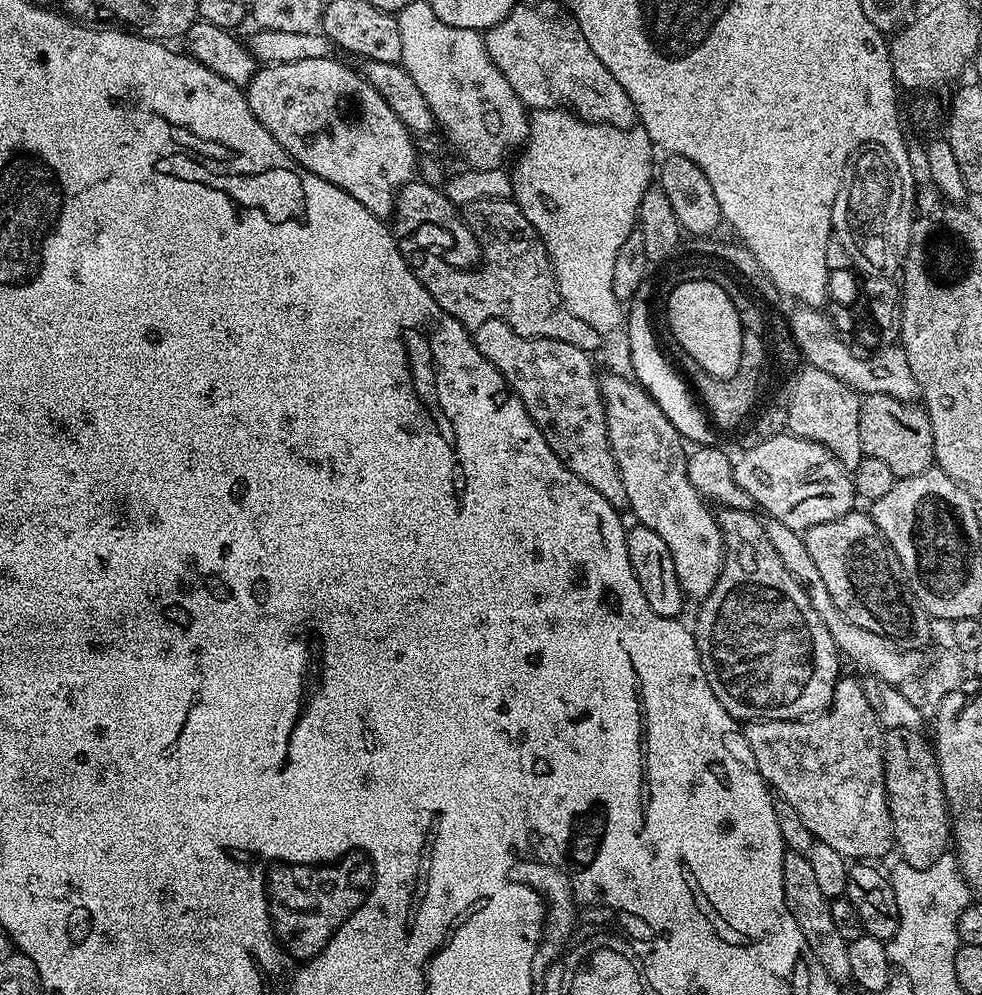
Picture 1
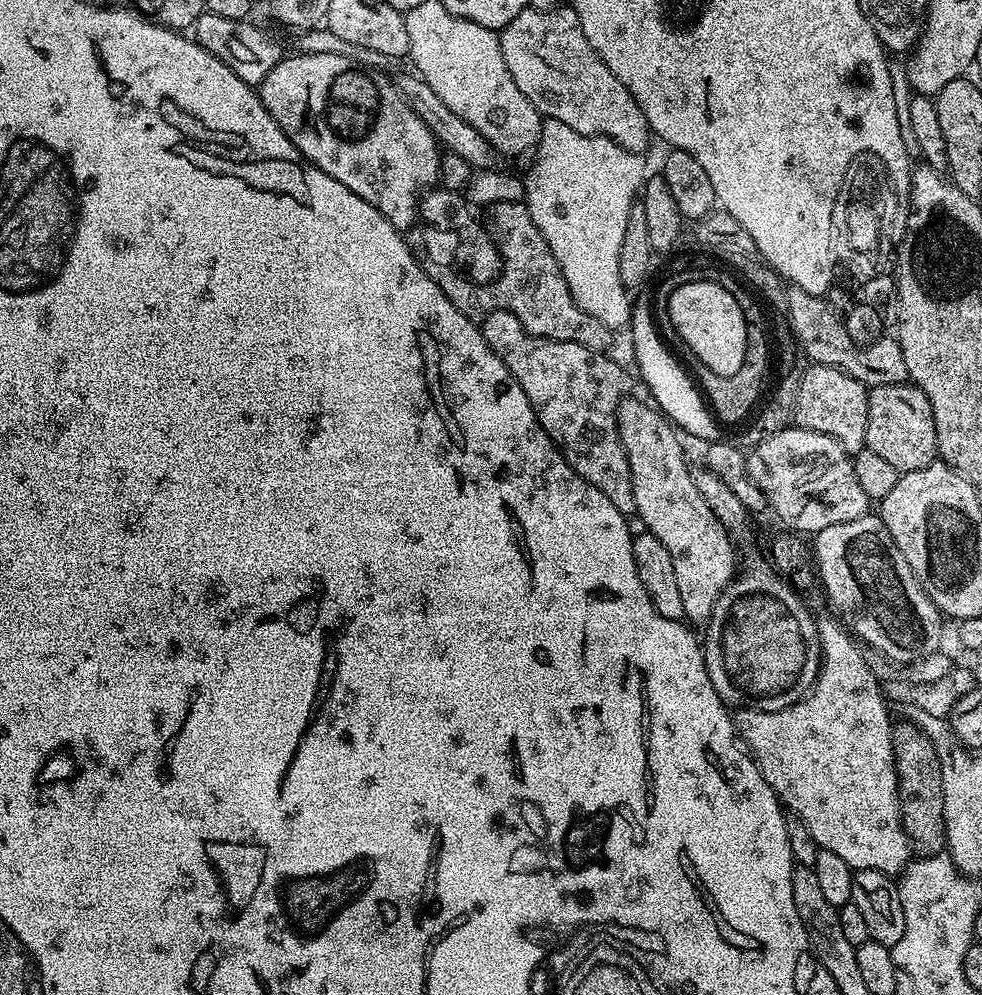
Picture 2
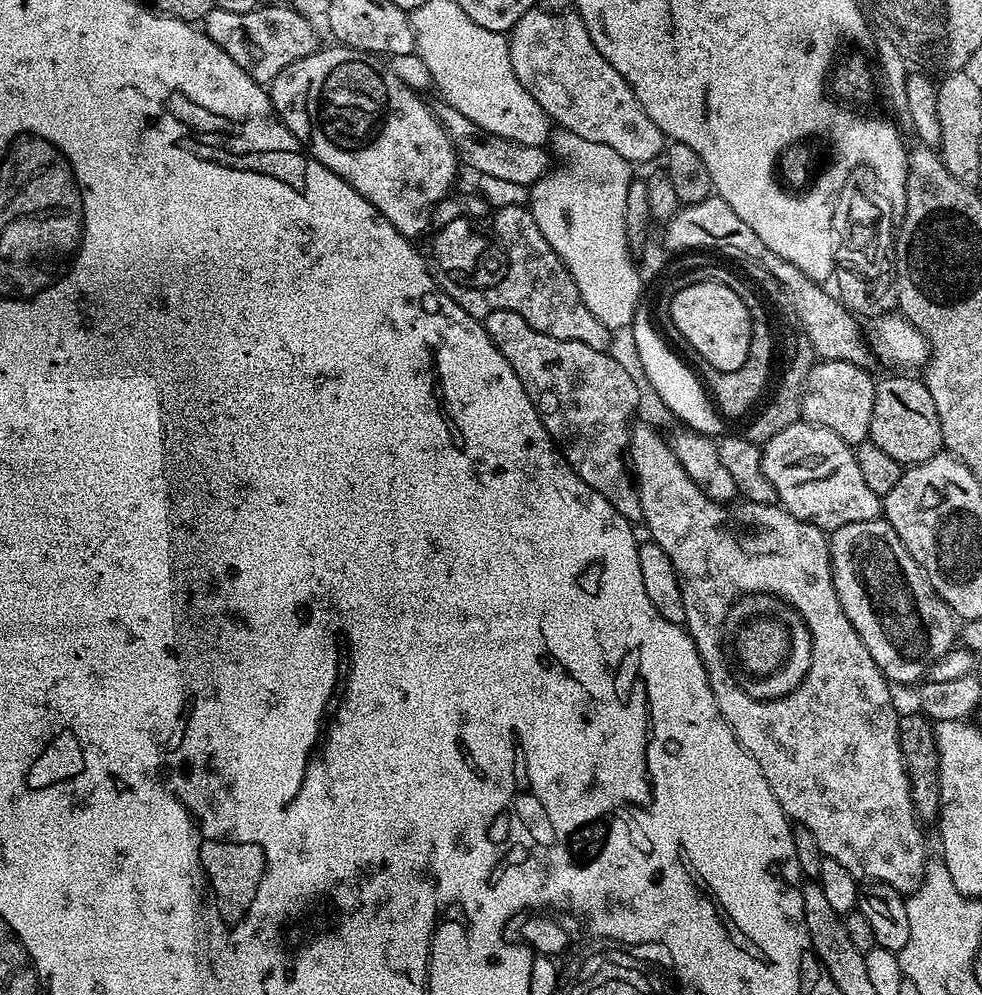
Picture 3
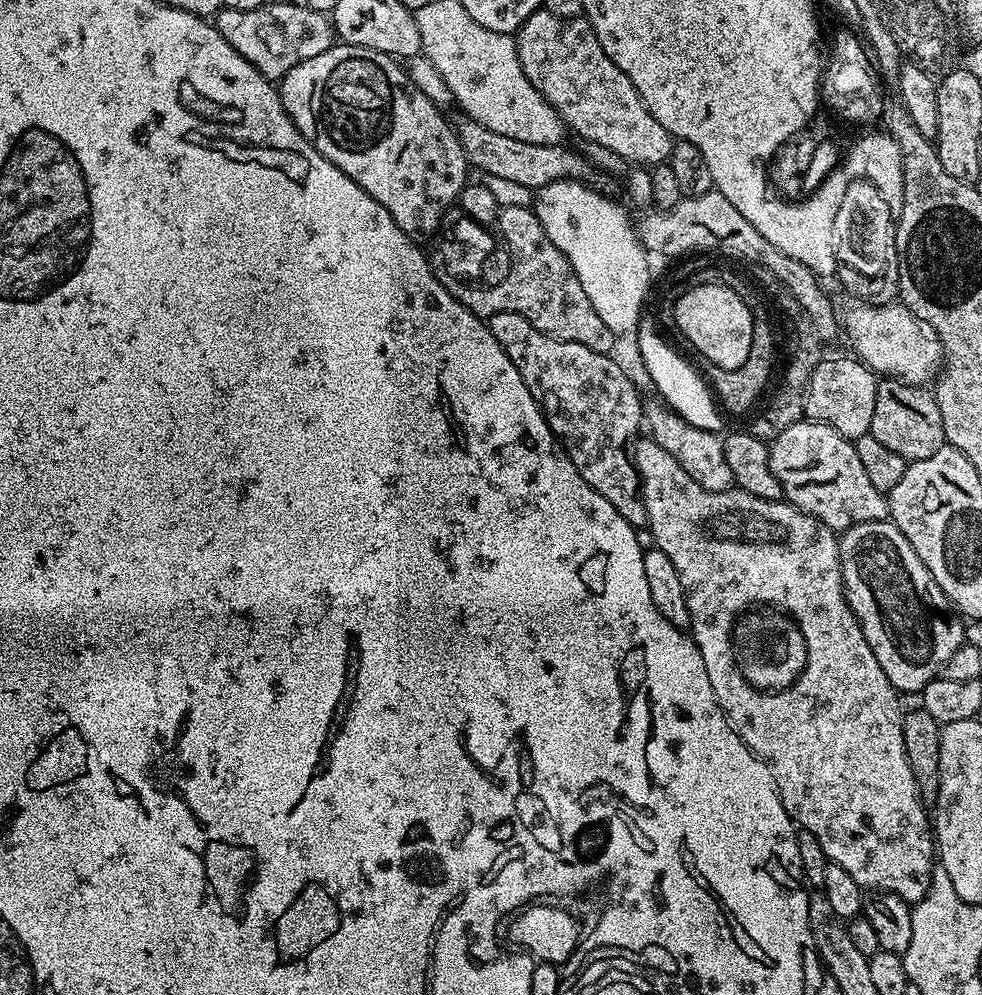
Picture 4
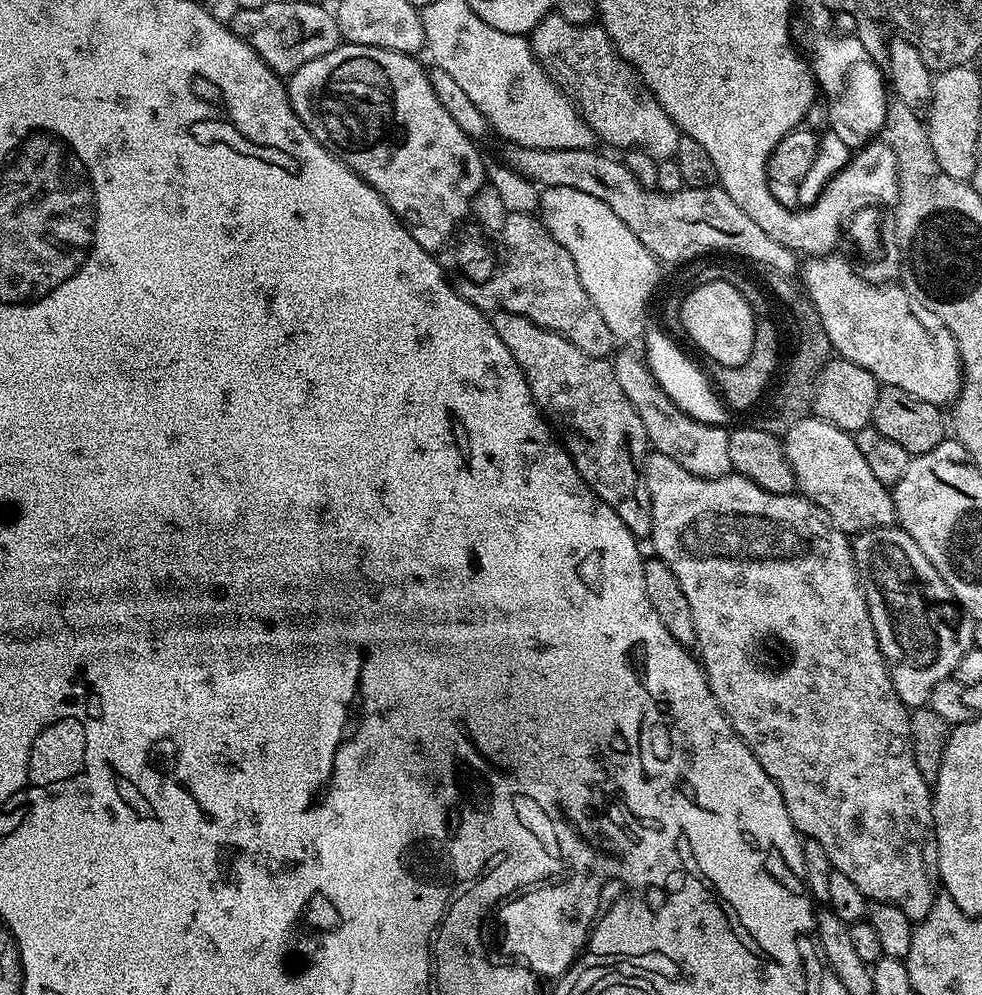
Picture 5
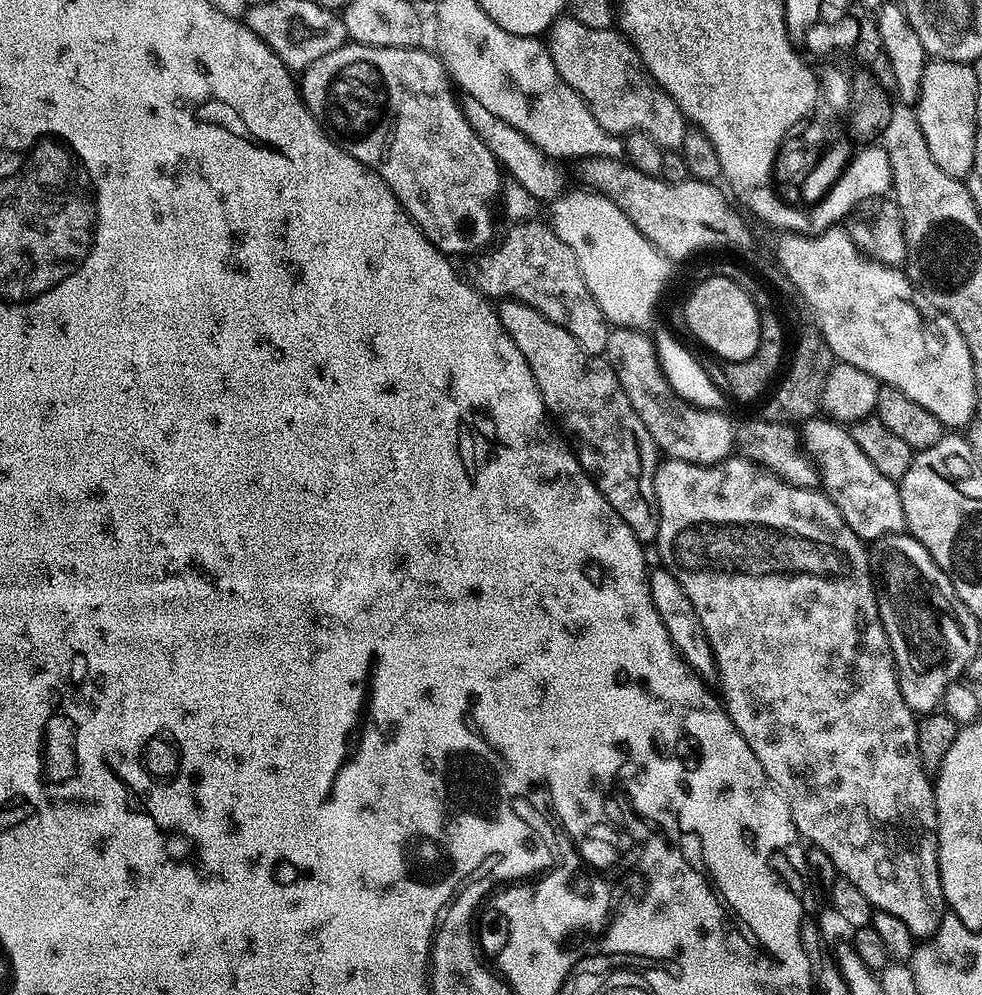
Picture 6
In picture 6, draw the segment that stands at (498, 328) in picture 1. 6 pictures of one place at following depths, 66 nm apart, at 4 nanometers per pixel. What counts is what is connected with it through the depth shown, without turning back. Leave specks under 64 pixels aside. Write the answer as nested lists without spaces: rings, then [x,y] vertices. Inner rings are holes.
[[[501,299],[495,305],[495,309],[498,322],[502,322],[502,330],[506,330],[514,346],[522,350],[522,358],[526,358],[534,374],[534,382],[545,409],[551,415],[552,412],[556,415],[561,428],[559,431],[566,437],[578,462],[586,470],[588,477],[596,483],[602,498],[606,498],[606,502],[614,506],[618,518],[622,518],[622,522],[626,522],[626,526],[634,530],[634,538],[638,538],[645,546],[651,545],[658,534],[660,521],[660,511],[654,494],[658,449],[654,438],[650,438],[650,430],[646,430],[642,418],[634,414],[634,406],[630,406],[630,398],[626,398],[626,390],[622,390],[607,359],[604,356],[590,356],[586,350],[582,350],[582,346],[578,346],[576,339],[561,324],[550,322],[542,314],[538,314],[538,310],[522,302]]]

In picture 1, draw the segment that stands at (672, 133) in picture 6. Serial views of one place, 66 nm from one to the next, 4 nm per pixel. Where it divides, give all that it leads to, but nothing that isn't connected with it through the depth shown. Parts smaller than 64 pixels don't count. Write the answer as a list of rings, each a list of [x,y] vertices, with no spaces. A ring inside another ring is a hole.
[[[523,2],[517,3],[510,14],[506,14],[502,22],[487,29],[483,37],[486,54],[490,54],[494,66],[502,70],[502,78],[510,82],[510,90],[518,94],[525,108],[535,110],[570,106],[581,120],[589,120],[591,124],[609,124],[615,128],[629,129],[637,123],[638,117],[626,90],[622,90],[614,74],[610,74],[610,70],[598,62],[598,54],[590,50],[590,42],[586,42],[578,22],[559,3],[542,2],[537,8],[526,6]]]

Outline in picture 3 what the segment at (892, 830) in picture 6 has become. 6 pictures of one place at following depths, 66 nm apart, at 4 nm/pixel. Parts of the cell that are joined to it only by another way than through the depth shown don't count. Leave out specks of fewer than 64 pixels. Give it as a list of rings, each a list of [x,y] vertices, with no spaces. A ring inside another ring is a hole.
[[[638,424],[630,432],[630,463],[642,498],[642,510],[644,511],[642,524],[643,527],[648,527],[648,532],[652,535],[649,536],[651,543],[662,546],[662,550],[666,550],[666,554],[674,566],[682,590],[682,606],[686,606],[686,622],[683,627],[692,637],[694,646],[706,666],[710,690],[714,690],[714,702],[718,702],[718,710],[722,714],[722,718],[730,726],[734,738],[738,738],[738,742],[752,755],[754,762],[758,762],[766,782],[770,782],[770,790],[774,790],[774,798],[778,798],[778,802],[788,816],[789,821],[806,826],[806,830],[810,830],[810,834],[814,834],[814,839],[818,841],[818,846],[824,851],[825,856],[834,858],[834,862],[842,862],[842,866],[846,866],[846,870],[850,870],[850,874],[856,877],[857,881],[881,880],[890,886],[894,886],[894,890],[899,892],[905,894],[916,892],[918,886],[924,880],[926,859],[924,860],[924,836],[920,833],[919,826],[921,827],[921,825],[918,823],[918,817],[912,805],[908,774],[904,771],[904,759],[902,758],[900,739],[898,738],[901,713],[896,712],[895,706],[892,705],[891,690],[893,691],[893,689],[890,687],[890,681],[880,672],[874,658],[870,658],[870,650],[866,650],[862,638],[858,638],[858,630],[854,630],[854,626],[850,626],[850,618],[846,618],[846,610],[842,610],[842,602],[838,602],[838,594],[834,590],[834,578],[832,577],[832,559],[828,553],[829,537],[826,535],[825,529],[794,518],[787,510],[776,504],[745,503],[743,505],[744,533],[740,536],[739,530],[732,525],[732,520],[728,517],[727,510],[724,509],[727,507],[723,503],[710,499],[688,477],[686,470],[678,462],[675,447],[671,443],[668,445],[650,425]],[[753,592],[767,592],[768,595],[779,596],[787,604],[791,604],[797,614],[807,622],[812,635],[814,647],[810,670],[806,674],[806,678],[800,683],[799,688],[795,692],[791,692],[789,696],[785,696],[783,700],[755,700],[750,698],[750,694],[746,694],[744,690],[737,686],[736,680],[732,677],[731,669],[726,663],[726,649],[722,643],[722,637],[728,611],[732,609],[732,605],[740,597]]]

